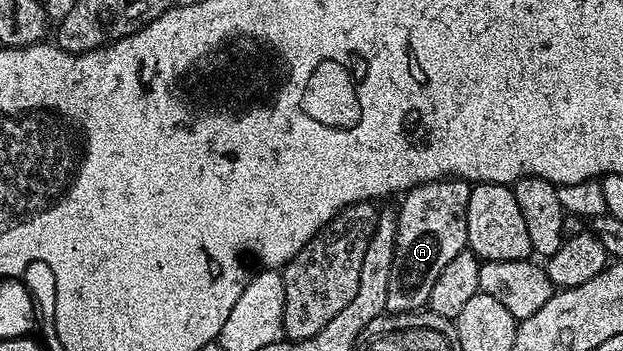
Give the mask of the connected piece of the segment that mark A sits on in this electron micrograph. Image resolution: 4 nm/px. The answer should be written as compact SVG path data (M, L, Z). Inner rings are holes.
M444 177L442 181L428 181L416 185L400 198L401 209L397 214L397 242L395 243L395 263L391 263L391 284L387 287L387 310L390 314L421 311L428 306L431 287L439 279L439 271L455 259L468 246L467 239L467 199L471 185L468 181Z

